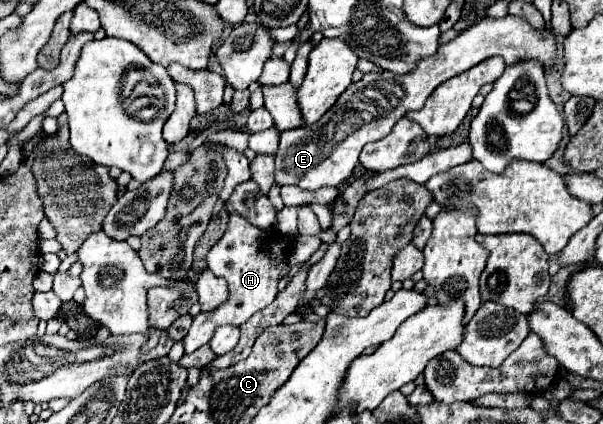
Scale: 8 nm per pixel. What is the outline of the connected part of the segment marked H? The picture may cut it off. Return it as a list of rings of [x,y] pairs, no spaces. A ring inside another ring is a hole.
[[[225,202],[225,210],[229,214],[229,226],[223,234],[223,238],[209,250],[207,254],[207,268],[213,274],[223,276],[229,282],[229,298],[213,312],[199,312],[193,318],[193,324],[189,328],[189,334],[183,338],[185,354],[195,352],[203,344],[207,344],[213,338],[213,332],[223,326],[239,326],[247,322],[255,312],[269,306],[275,296],[279,294],[279,278],[285,276],[289,268],[289,260],[283,258],[279,262],[271,262],[271,244],[279,238],[273,234],[273,228],[257,228],[247,218],[237,214],[229,202]]]

